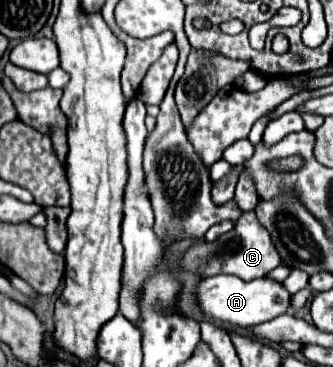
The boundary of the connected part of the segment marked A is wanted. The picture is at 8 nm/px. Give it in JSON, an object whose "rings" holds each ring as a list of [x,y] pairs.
{"rings":[[[220,274],[220,276],[204,278],[196,286],[198,306],[208,320],[222,322],[222,324],[232,324],[232,326],[242,326],[242,328],[262,324],[262,322],[268,322],[268,320],[284,314],[290,306],[288,296],[290,294],[282,288],[280,282],[274,282],[274,280],[268,280],[268,278],[258,278],[258,280],[244,282],[236,276]]]}

